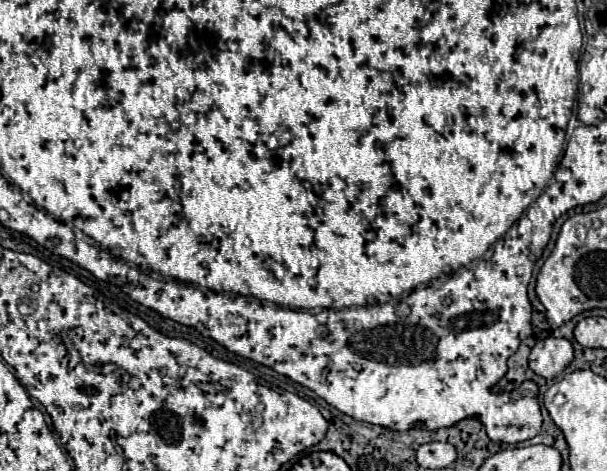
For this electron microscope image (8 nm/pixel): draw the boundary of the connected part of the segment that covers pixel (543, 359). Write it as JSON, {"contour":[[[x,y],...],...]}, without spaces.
{"contour":[[[547,337],[529,355],[529,367],[541,377],[557,377],[573,361],[573,345],[567,339]]]}

